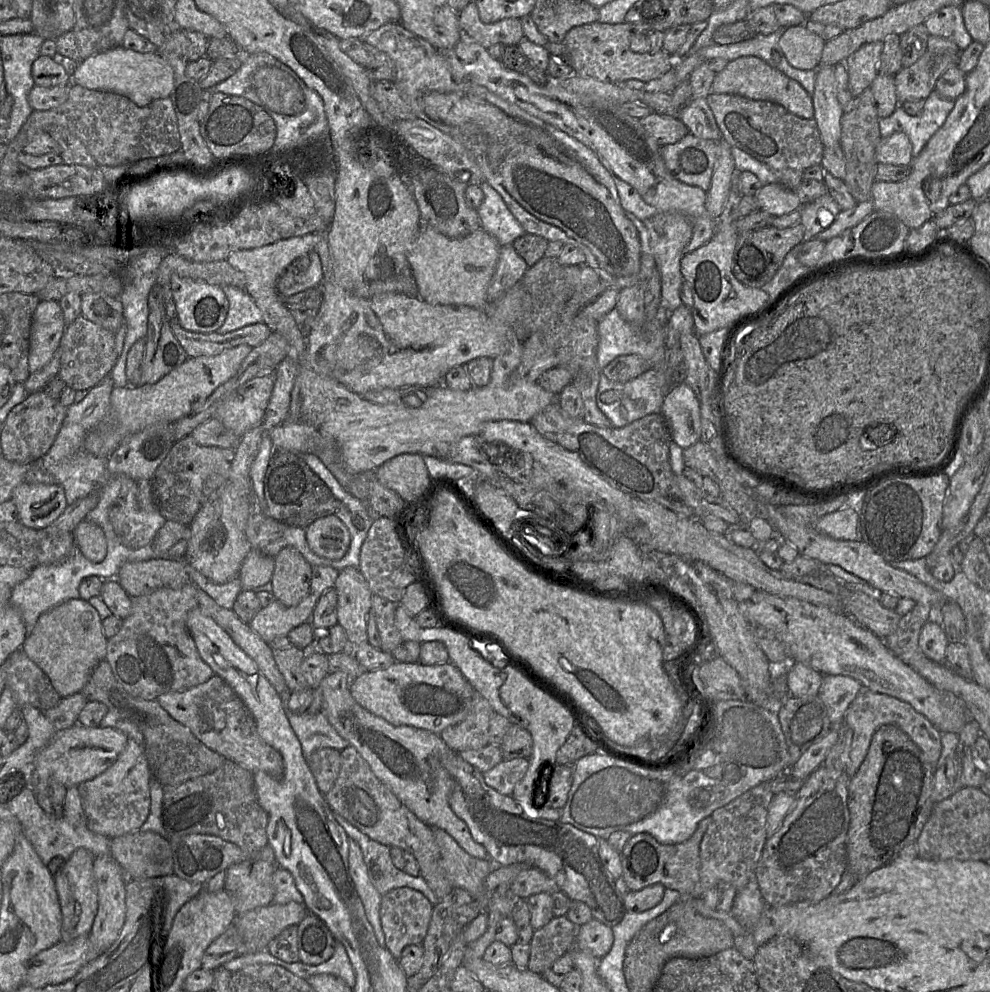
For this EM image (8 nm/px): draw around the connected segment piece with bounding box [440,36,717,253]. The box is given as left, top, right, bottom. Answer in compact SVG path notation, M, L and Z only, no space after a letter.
M463 36L451 49L440 51L447 60L455 81L485 87L528 114L563 131L588 147L612 176L621 205L639 220L660 213L681 213L692 225L692 237L685 253L703 246L715 233L717 220L705 207L706 192L676 179L660 154L661 146L642 126L640 119L620 109L620 104L596 95L569 92L557 82L537 85L529 77L510 70L495 60L483 46Z

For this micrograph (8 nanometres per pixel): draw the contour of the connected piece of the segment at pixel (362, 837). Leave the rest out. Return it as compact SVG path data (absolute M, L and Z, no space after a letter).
M333 811L332 813L346 835L360 846L369 877L380 895L383 896L396 888L408 887L423 893L434 906L441 901L422 876L410 876L395 867L389 846L372 840L342 816Z

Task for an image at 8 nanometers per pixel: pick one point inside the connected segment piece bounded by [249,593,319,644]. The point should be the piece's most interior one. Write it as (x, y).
(275, 620)

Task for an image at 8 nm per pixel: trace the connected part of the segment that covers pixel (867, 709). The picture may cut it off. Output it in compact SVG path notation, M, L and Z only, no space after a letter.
M862 689L851 702L844 714L843 723L852 729L853 738L850 750L850 764L846 774L853 777L864 761L875 731L882 725L892 724L905 732L910 739L922 750L927 760L936 766L942 752L941 732L910 704L893 696Z

